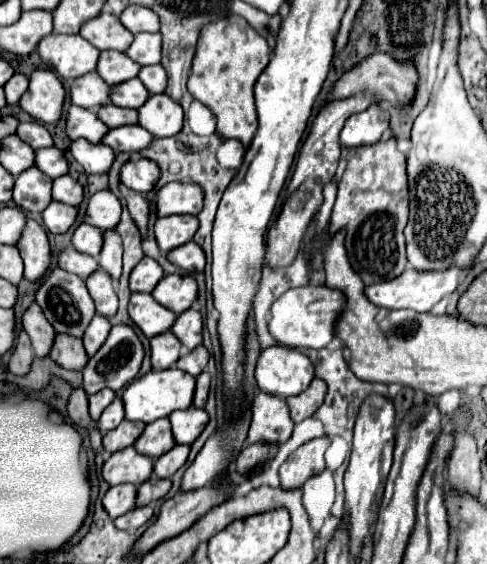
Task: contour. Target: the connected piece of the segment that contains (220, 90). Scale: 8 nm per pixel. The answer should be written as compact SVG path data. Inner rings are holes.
M230 16L216 24L204 26L198 50L192 62L192 72L188 78L190 94L202 102L216 116L216 134L224 140L236 138L244 148L250 146L254 132L258 128L256 108L254 108L254 82L268 64L268 44L266 40L240 16Z

